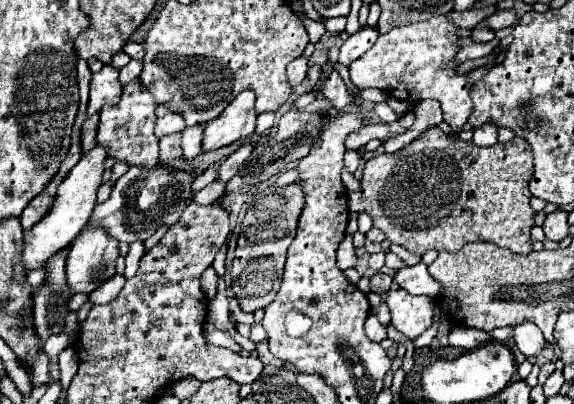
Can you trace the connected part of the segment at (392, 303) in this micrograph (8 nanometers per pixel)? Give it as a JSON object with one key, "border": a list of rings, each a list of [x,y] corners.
{"border":[[[404,289],[388,291],[386,303],[392,313],[392,325],[408,339],[420,337],[432,325],[434,299],[424,295],[410,295]]]}

